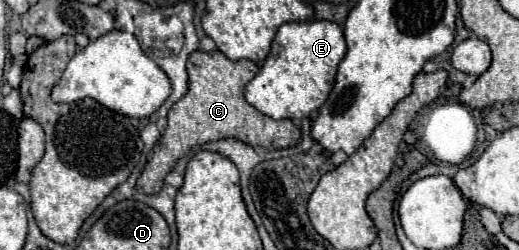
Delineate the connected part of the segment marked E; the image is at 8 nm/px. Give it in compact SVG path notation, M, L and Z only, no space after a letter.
M332 21L284 23L274 41L270 55L262 63L256 77L244 87L246 101L272 119L304 119L326 101L338 63L346 53L342 29Z

